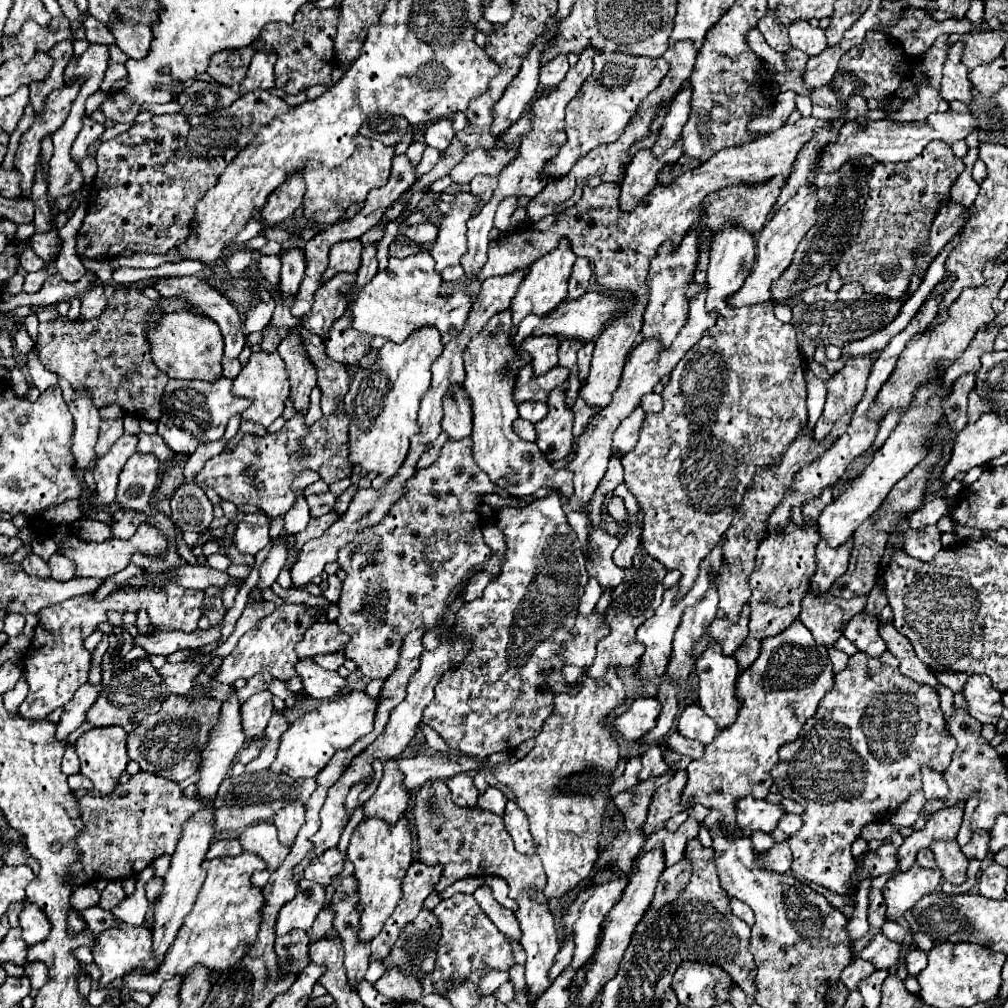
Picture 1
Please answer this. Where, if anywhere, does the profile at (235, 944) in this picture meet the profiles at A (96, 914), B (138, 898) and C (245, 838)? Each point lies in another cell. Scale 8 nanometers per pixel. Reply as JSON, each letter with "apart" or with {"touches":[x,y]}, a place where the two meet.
{"A":"apart","B":"apart","C":{"touches":[256,870]}}

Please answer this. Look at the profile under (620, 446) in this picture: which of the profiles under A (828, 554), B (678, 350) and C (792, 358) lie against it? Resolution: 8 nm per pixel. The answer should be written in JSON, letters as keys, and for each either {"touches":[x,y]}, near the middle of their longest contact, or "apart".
{"A":"apart","B":{"touches":[617,427]},"C":{"touches":[641,424]}}

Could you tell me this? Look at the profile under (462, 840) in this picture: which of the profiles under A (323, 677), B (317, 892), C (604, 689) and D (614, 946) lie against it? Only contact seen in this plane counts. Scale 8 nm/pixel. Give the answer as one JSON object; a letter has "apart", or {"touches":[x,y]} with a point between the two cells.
{"A":"apart","B":"apart","C":{"touches":[545,876]},"D":"apart"}

